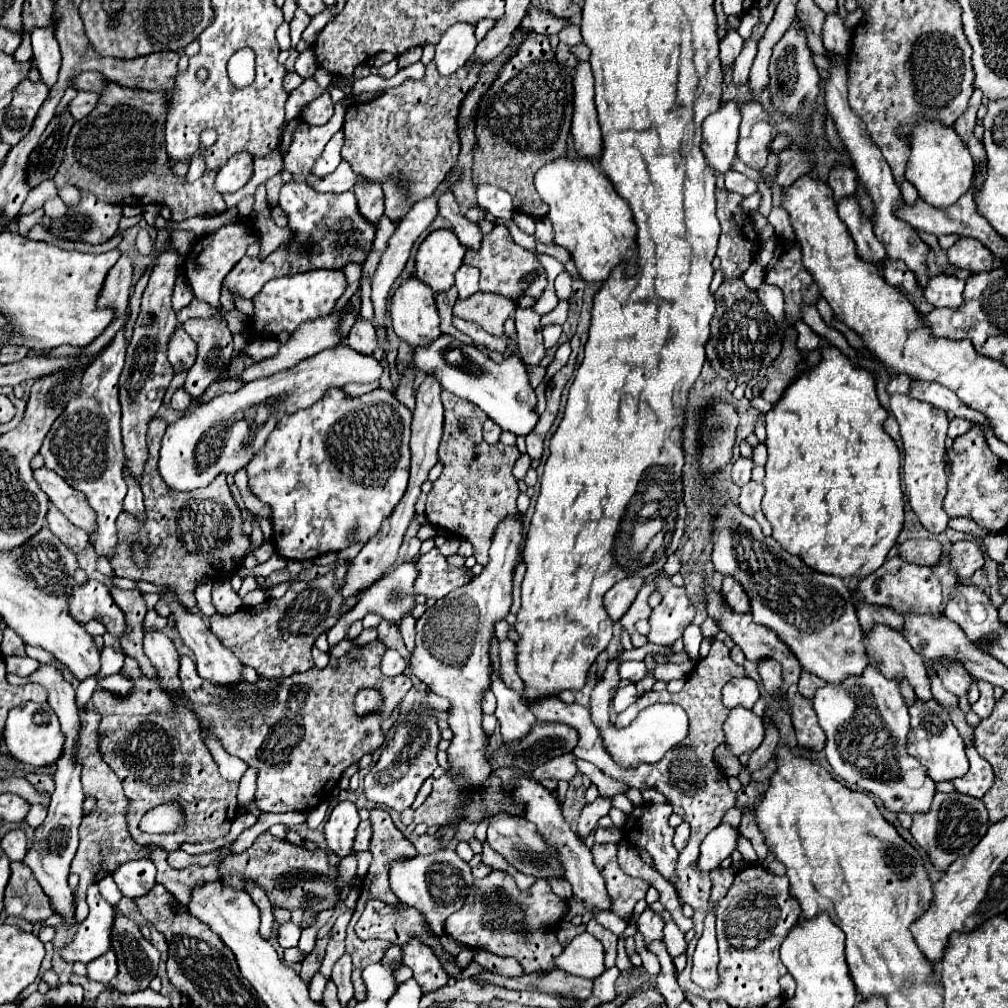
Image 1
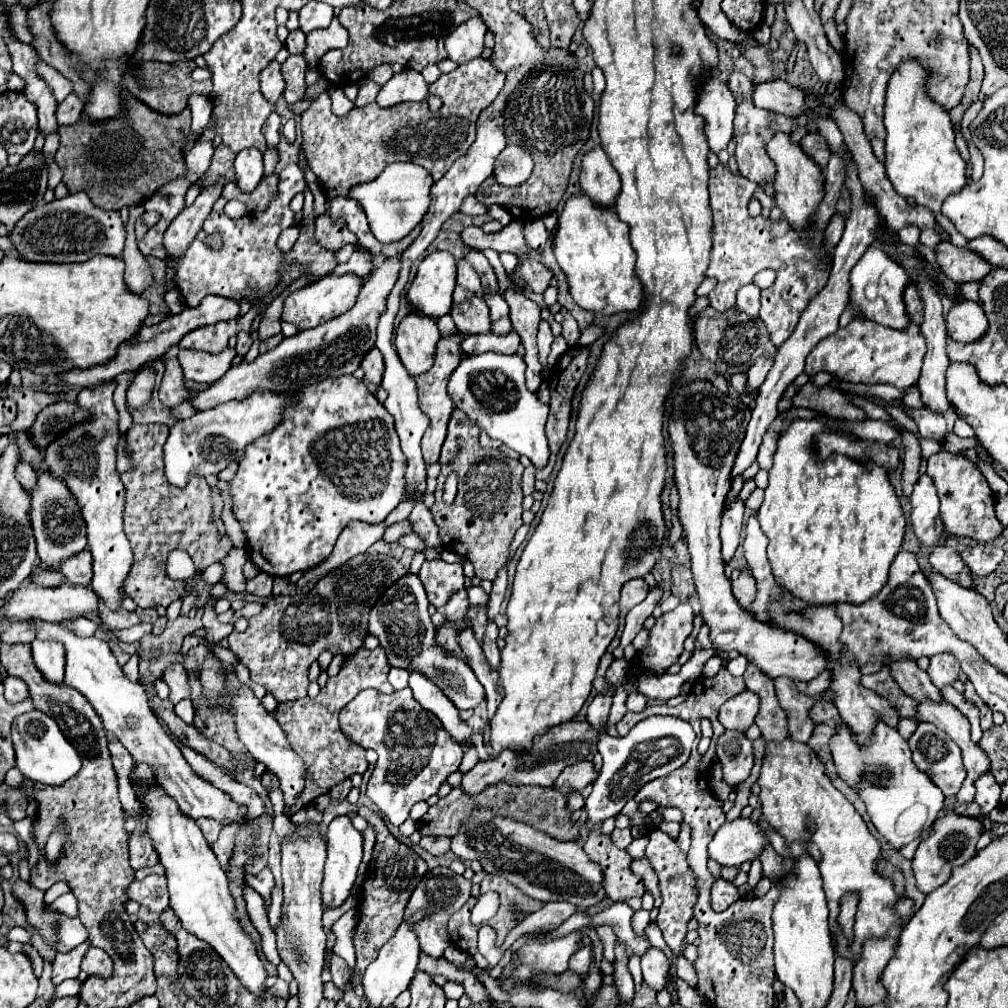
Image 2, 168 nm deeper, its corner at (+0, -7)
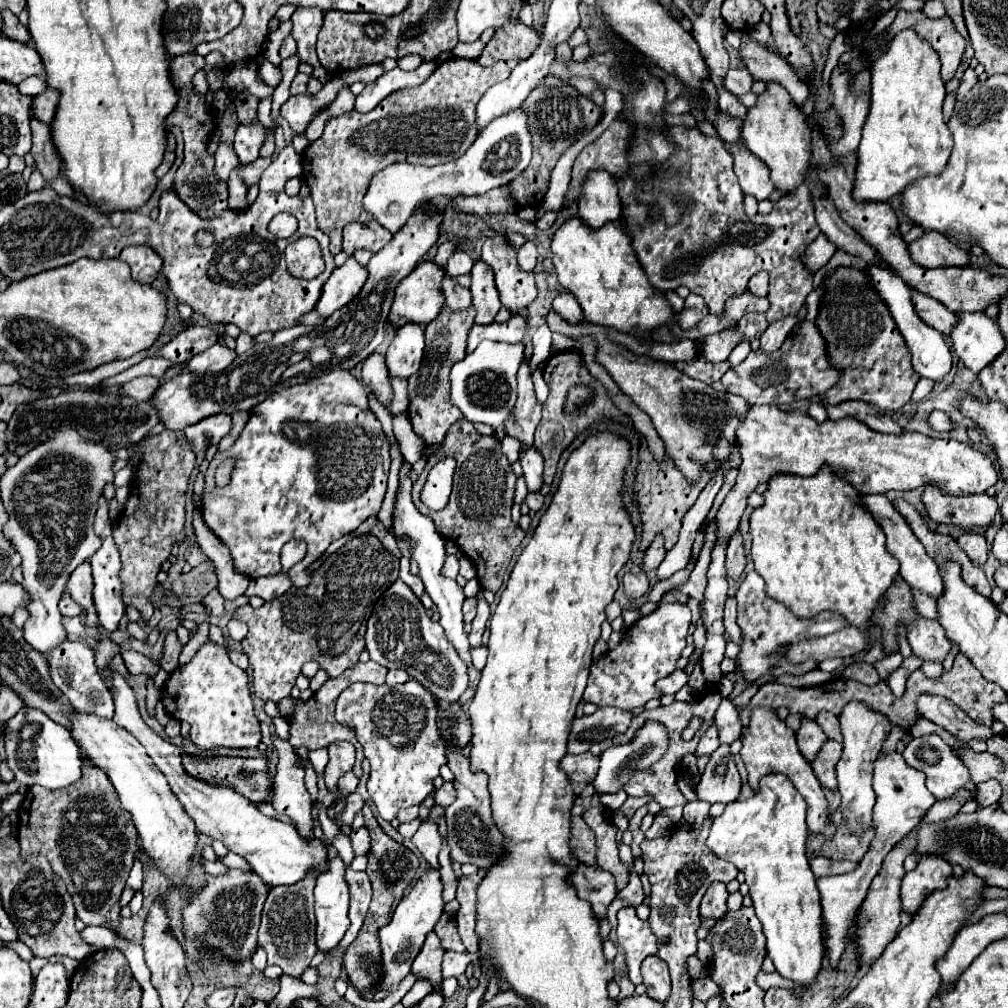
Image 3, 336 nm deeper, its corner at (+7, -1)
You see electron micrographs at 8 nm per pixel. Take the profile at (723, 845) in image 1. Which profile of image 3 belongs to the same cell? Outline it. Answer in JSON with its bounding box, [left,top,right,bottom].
[706,774,824,986]

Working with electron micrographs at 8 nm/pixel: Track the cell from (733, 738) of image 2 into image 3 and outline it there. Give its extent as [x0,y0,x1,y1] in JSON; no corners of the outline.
[696,744,742,804]

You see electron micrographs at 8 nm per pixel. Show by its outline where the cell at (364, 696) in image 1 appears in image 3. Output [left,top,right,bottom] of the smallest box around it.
[336,680,446,820]

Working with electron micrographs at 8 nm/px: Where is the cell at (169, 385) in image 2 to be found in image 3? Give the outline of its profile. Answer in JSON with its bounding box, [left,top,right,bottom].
[120,376,160,400]

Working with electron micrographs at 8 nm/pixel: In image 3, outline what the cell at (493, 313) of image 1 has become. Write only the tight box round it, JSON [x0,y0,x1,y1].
[442,274,472,310]

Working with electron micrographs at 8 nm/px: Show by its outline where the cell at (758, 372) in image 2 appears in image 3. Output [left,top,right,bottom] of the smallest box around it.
[760,316,800,352]

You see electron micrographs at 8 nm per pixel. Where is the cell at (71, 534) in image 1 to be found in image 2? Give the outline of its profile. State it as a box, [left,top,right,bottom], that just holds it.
[61,550,91,586]

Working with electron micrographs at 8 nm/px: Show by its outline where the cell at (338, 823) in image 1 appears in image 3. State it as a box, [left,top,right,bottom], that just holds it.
[316,858,348,952]

